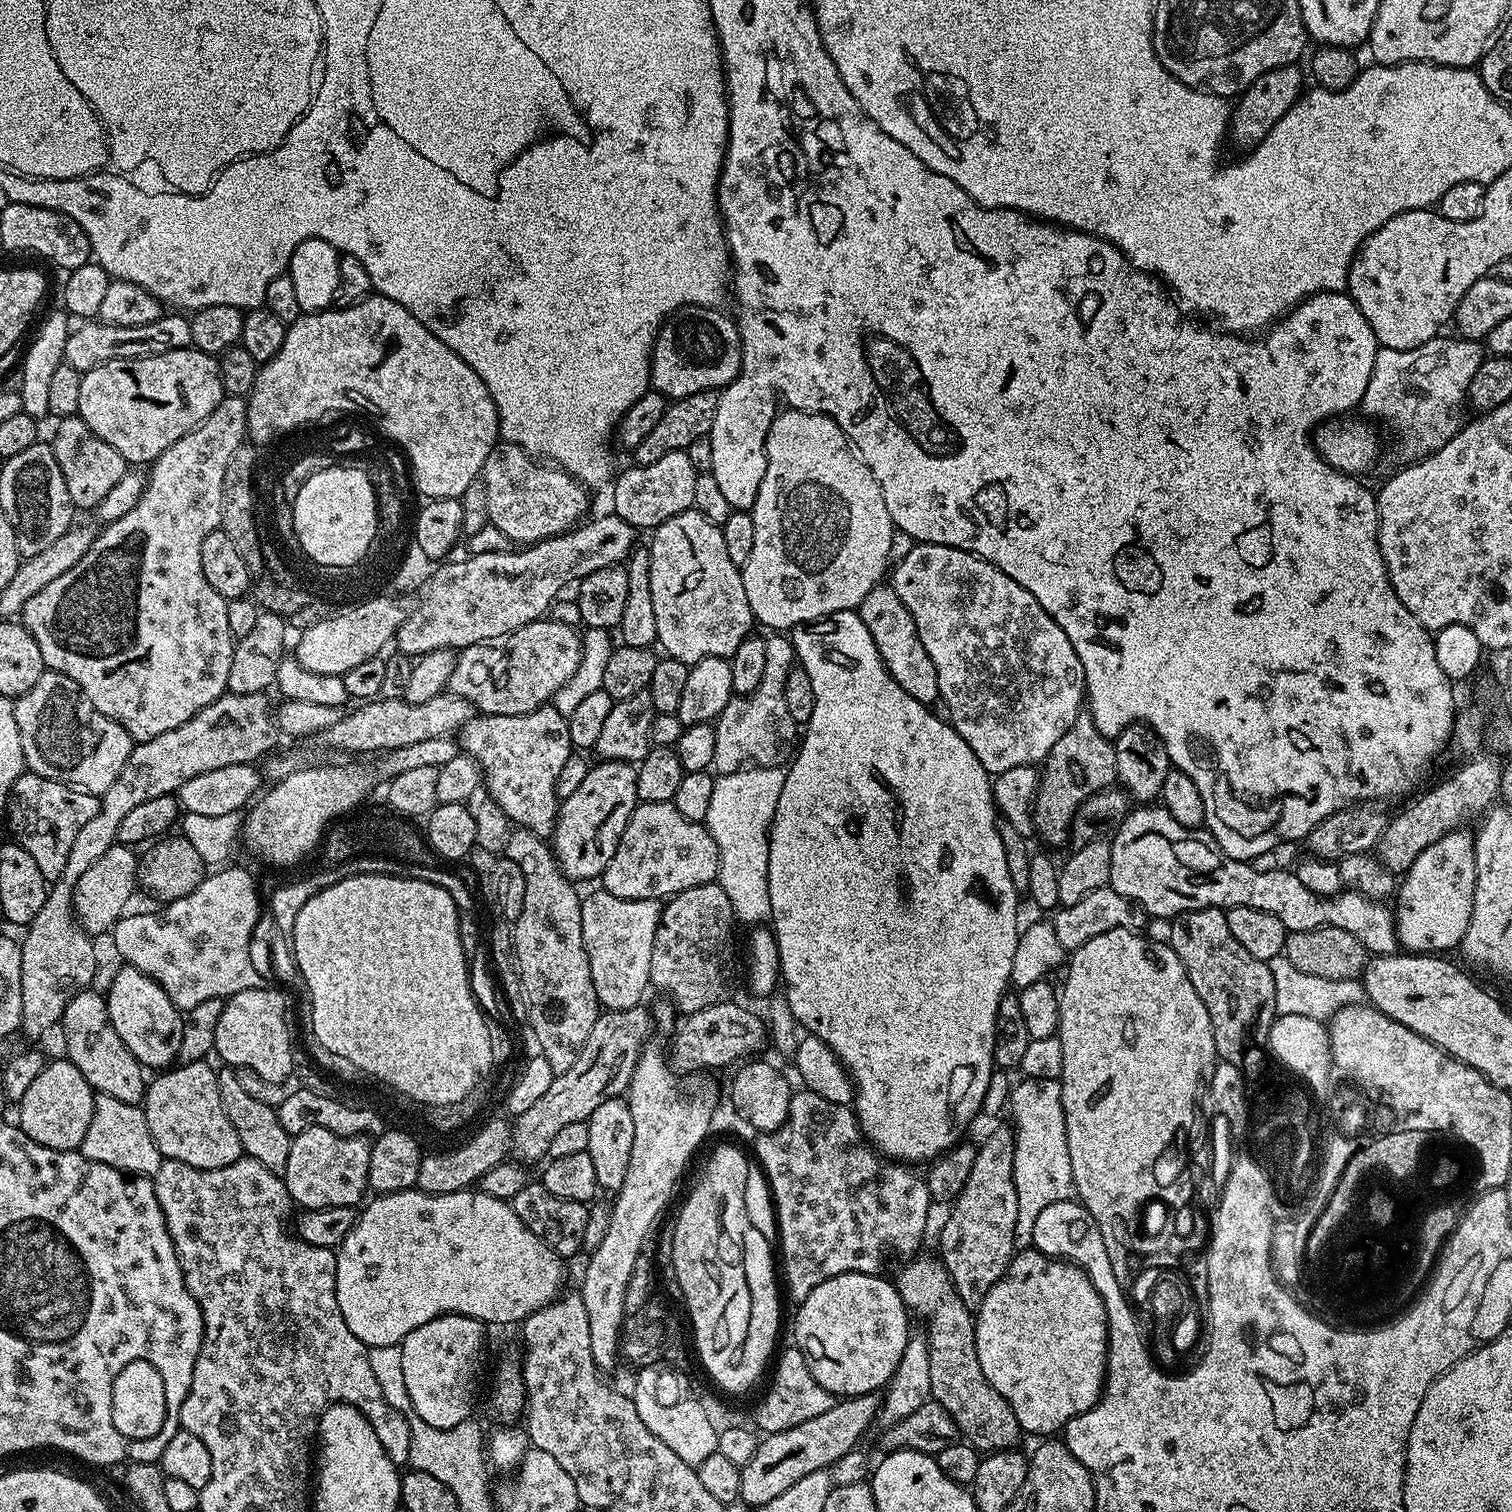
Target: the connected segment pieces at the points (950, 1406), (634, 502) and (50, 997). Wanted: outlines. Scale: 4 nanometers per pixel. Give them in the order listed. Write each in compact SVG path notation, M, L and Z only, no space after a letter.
M923 1256L909 1259L905 1263L908 1265L894 1276L894 1283L904 1307L928 1319L926 1335L930 1350L931 1399L939 1402L942 1410L954 1418L961 1437L977 1452L987 1454L1015 1449L1022 1437L1022 1429L1006 1398L991 1388L986 1382L986 1374L982 1374L973 1309L967 1308L957 1298L943 1260Z
M687 451L667 452L662 454L662 458L658 458L658 462L636 464L631 467L621 476L619 473L611 485L611 511L630 522L630 526L637 530L654 530L662 522L674 518L674 514L682 514L692 508L694 482L698 474L690 463Z
M262 692L254 694L238 694L237 696L225 694L219 696L217 700L210 706L206 706L198 714L194 714L194 718L190 718L190 722L182 722L182 726L174 726L174 730L166 730L166 734L158 734L158 738L150 738L149 740L141 740L133 747L130 758L126 758L126 762L122 766L122 774L118 774L118 778L114 778L114 786L110 786L110 790L106 790L104 795L100 797L100 809L98 814L94 814L94 818L90 818L90 822L86 822L86 826L82 826L82 830L78 830L78 835L74 837L74 846L70 846L70 858L66 858L66 870L62 870L60 877L49 887L46 902L42 902L42 910L38 910L38 914L32 919L31 924L27 925L24 938L19 941L22 966L21 966L21 986L22 986L22 1032L28 1036L40 1036L47 1028L52 1028L61 1023L64 1019L64 1011L70 1002L70 998L74 998L82 991L93 987L92 979L96 976L96 948L93 937L89 936L83 928L80 927L79 920L76 919L76 913L72 910L72 895L76 889L78 878L82 878L82 874L86 874L86 870L90 870L90 866L94 866L94 862L98 862L98 858L102 858L102 854L106 854L106 850L110 850L110 846L116 843L116 835L118 834L118 825L126 818L129 810L134 810L141 802L150 802L150 798L158 798L159 796L170 796L179 793L182 782L190 782L190 778L198 778L198 774L206 774L206 770L218 770L218 766L234 766L235 764L256 764L261 758L267 757L273 751L272 748L276 744L276 736L278 737L278 725L274 719L273 705L268 705L269 697Z

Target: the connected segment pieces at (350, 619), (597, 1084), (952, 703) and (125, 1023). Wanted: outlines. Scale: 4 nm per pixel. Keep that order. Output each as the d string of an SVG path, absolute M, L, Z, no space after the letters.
M389 600L362 601L336 613L337 616L314 621L296 640L294 658L314 674L344 677L346 670L366 662L366 658L381 655L385 651L383 648L395 641L396 631L402 626L400 608L396 608L396 604L390 603Z
M644 1006L601 1011L598 1022L594 1022L594 1030L590 1030L586 1046L582 1046L582 1054L578 1054L578 1062L574 1062L570 1070L553 1075L550 1090L546 1090L526 1114L515 1117L511 1125L511 1151L514 1156L516 1152L515 1159L520 1162L543 1161L558 1130L564 1129L569 1122L586 1122L609 1096L623 1097L651 1032L654 1032L654 1016Z
M916 542L895 567L890 572L890 587L910 610L918 638L934 662L940 698L946 700L953 714L951 725L978 754L978 762L989 774L995 774L1047 760L1054 742L1080 719L1086 700L1084 667L1062 626L1038 606L1038 598L1030 590L973 552Z
M120 966L108 984L106 999L110 1022L114 1030L118 1030L118 1038L126 1042L126 1050L130 1050L130 1054L134 1054L145 1069L164 1070L177 1063L182 1046L184 1016L181 1009L170 1002L166 990L154 982L154 978L142 974L142 970L137 968Z

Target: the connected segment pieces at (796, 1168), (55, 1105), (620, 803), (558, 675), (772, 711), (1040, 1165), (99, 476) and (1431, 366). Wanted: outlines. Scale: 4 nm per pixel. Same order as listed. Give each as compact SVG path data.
M796 1090L793 1091L792 1096L789 1099L789 1112L788 1117L785 1118L785 1122L781 1125L780 1128L774 1129L772 1132L765 1132L763 1134L757 1135L756 1137L756 1156L760 1159L760 1164L764 1167L764 1172L768 1175L768 1184L772 1187L772 1196L776 1199L776 1220L780 1223L780 1248L778 1244L778 1252L784 1255L784 1268L782 1264L782 1284L788 1287L788 1296L793 1300L793 1305L800 1305L805 1298L810 1294L810 1290L814 1290L814 1286L822 1286L822 1282L826 1282L830 1278L834 1278L838 1274L846 1274L847 1272L861 1272L862 1274L866 1274L867 1276L875 1276L877 1274L883 1273L884 1268L884 1259L887 1258L888 1255L893 1252L896 1256L904 1256L903 1258L912 1258L917 1255L921 1251L920 1243L924 1240L924 1231L928 1228L928 1211L931 1210L932 1204L934 1205L934 1197L931 1192L928 1191L928 1186L923 1175L920 1176L916 1172L911 1172L909 1165L904 1162L893 1162L881 1155L879 1155L875 1148L872 1147L871 1144L868 1143L867 1140L864 1139L863 1132L860 1131L860 1123L856 1120L855 1111L847 1104L835 1104L834 1102L826 1102L826 1098L822 1098L818 1094L814 1094L813 1092L809 1092L807 1090Z
M61 1058L45 1063L44 1069L34 1078L34 1082L22 1094L18 1102L20 1120L18 1126L31 1140L59 1152L75 1152L82 1138L86 1138L86 1129L94 1114L96 1096L90 1082L82 1078L82 1070L74 1066L71 1060Z
M600 760L589 767L586 779L582 786L570 794L570 798L559 801L556 814L556 829L550 837L550 847L556 857L556 863L560 865L561 871L573 882L579 880L592 880L603 877L610 858L614 858L614 850L620 841L622 830L635 810L638 803L636 795L636 768L626 760Z
M541 618L514 630L508 637L499 636L490 642L461 648L447 691L454 696L465 696L481 713L490 716L526 714L535 708L545 707L557 690L564 688L566 682L574 678L574 670L578 670L578 662L582 662L584 642L581 633L576 631L573 625L565 624L563 620Z
M784 634L769 635L766 639L765 673L762 674L758 690L754 690L748 696L733 695L732 701L724 707L724 713L714 721L716 738L712 768L717 773L737 772L747 764L757 768L778 768L791 761L798 747L798 725L794 722L794 718L790 718L790 710L786 706L786 678L792 673L793 667L794 653L791 639Z
M1027 1077L1010 1088L1010 1127L1016 1138L1014 1150L1014 1182L1018 1190L1018 1222L1016 1242L1020 1246L1032 1243L1034 1222L1038 1214L1054 1202L1072 1200L1074 1185L1070 1170L1070 1150L1066 1142L1066 1118L1062 1106L1062 1086L1059 1079Z
M79 414L66 416L59 421L56 433L50 437L54 450L54 458L58 458L58 466L62 469L62 478L66 478L66 490L70 490L70 498L77 509L95 510L99 503L110 493L118 482L121 482L126 471L126 461L114 446L102 442L90 426Z
M1436 337L1414 350L1398 351L1379 347L1374 360L1374 370L1371 371L1370 382L1367 383L1366 394L1360 403L1367 417L1376 416L1384 423L1390 423L1398 438L1400 456L1404 462L1415 462L1438 451L1450 438L1454 438L1462 427L1462 420L1456 415L1460 407L1465 407L1470 386L1478 366L1486 359L1485 349L1481 341L1455 338L1449 344L1444 344L1443 337Z

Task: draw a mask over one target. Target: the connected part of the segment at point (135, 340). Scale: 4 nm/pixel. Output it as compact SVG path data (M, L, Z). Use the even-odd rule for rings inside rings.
M165 314L159 320L142 326L110 326L99 318L89 319L71 329L66 338L64 363L74 366L81 374L94 370L111 360L133 360L136 356L166 354L170 350L187 348L191 345L189 317L184 314Z

